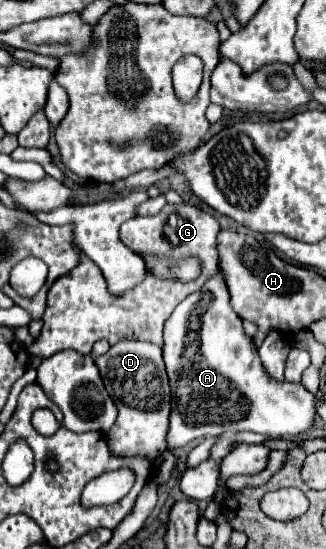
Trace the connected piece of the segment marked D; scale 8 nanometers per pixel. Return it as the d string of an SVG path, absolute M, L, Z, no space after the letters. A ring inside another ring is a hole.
M123 340L111 346L103 356L95 358L103 384L117 406L119 414L111 430L105 434L113 456L139 456L155 462L167 450L167 430L171 412L169 380L157 344Z

